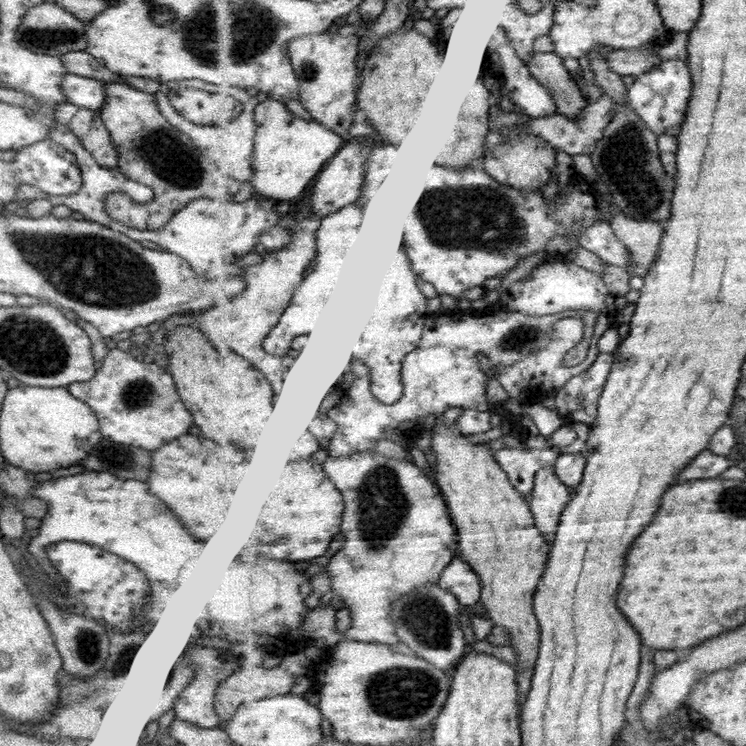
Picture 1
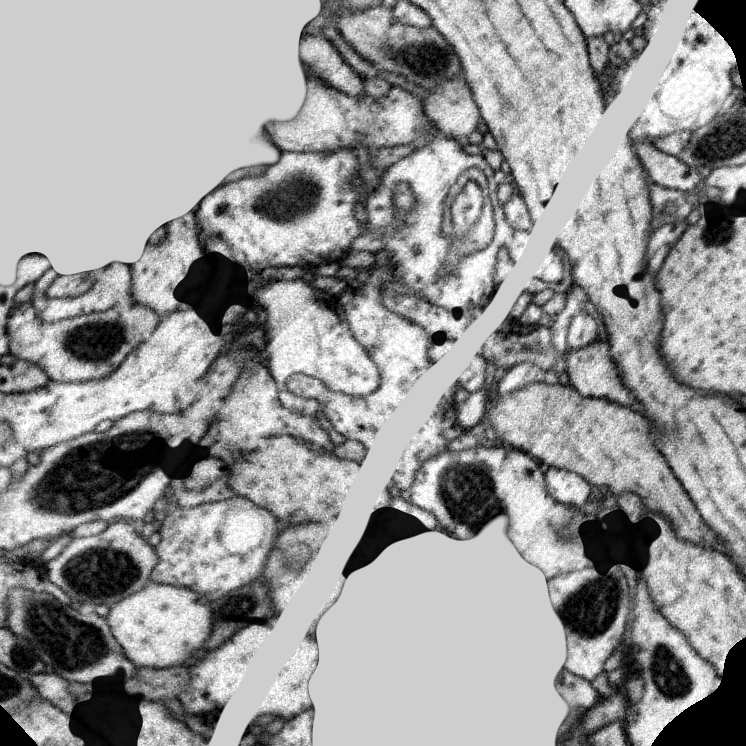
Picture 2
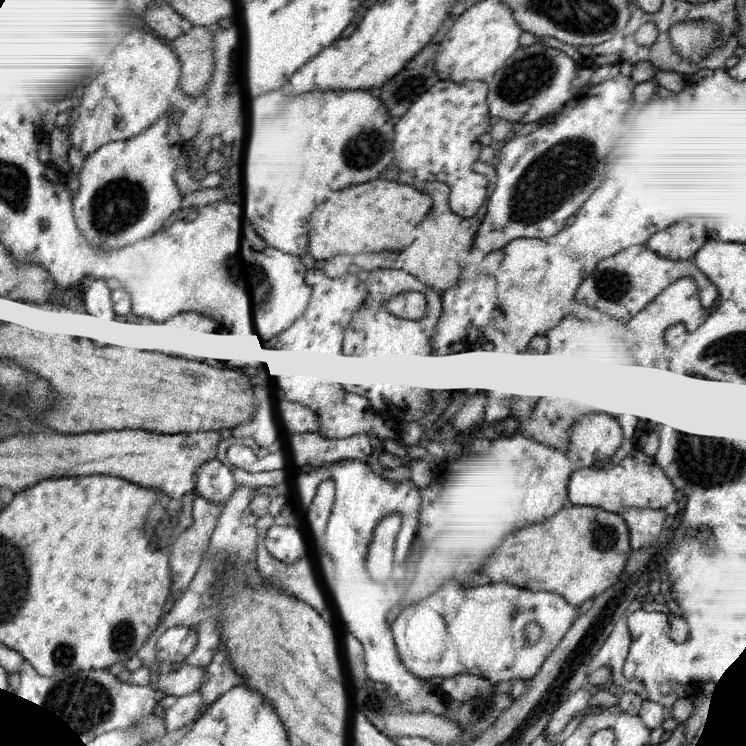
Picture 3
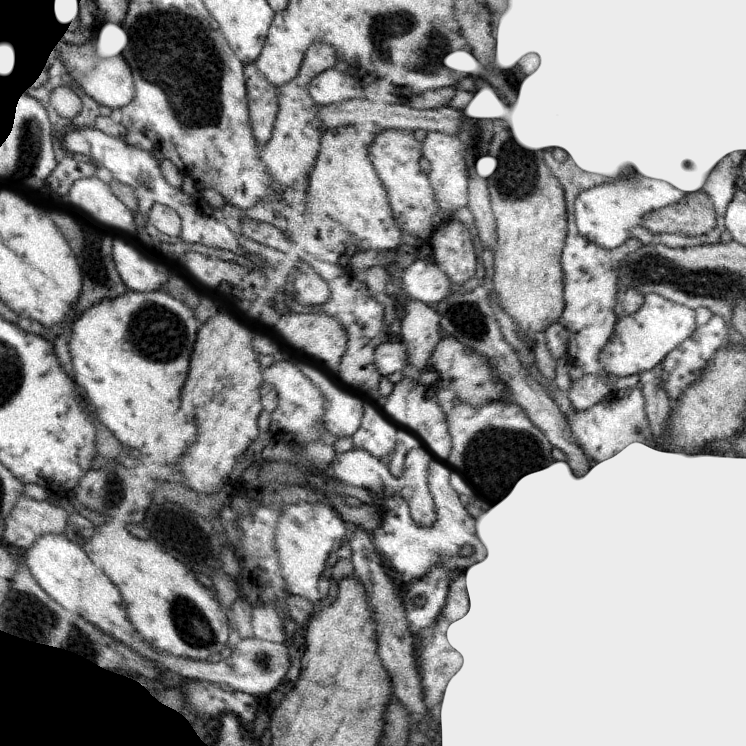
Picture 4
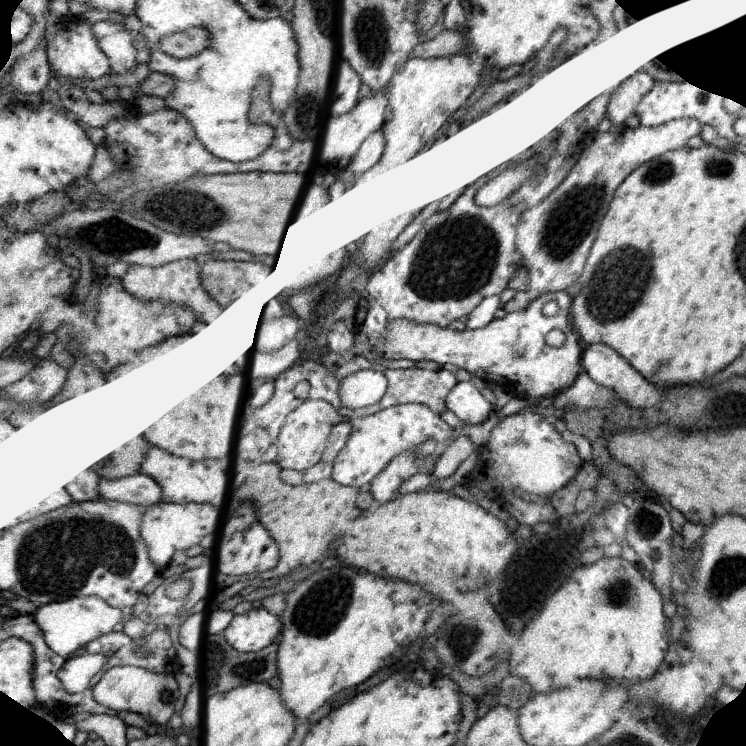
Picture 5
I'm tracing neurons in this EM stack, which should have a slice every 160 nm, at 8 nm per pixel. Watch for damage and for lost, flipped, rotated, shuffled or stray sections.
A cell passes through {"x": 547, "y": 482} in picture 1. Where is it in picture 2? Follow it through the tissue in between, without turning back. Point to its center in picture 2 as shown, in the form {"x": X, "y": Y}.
{"x": 592, "y": 368}

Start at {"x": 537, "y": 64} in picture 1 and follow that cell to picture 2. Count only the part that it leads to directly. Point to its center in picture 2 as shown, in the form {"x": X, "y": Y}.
{"x": 323, "y": 59}

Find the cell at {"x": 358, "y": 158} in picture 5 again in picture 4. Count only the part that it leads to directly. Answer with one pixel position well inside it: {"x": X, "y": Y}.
{"x": 585, "y": 393}

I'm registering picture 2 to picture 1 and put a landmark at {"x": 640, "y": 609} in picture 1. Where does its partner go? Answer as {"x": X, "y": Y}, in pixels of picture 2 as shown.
{"x": 723, "y": 364}

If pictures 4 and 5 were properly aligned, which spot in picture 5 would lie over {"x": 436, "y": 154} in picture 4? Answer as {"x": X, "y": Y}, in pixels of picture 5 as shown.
{"x": 140, "y": 277}

